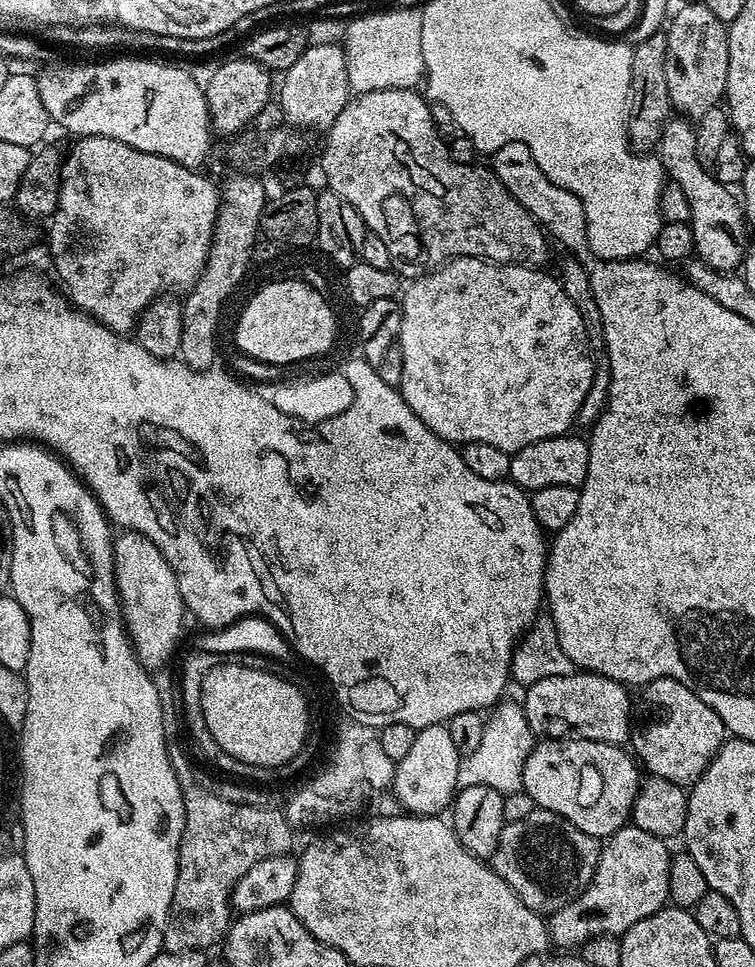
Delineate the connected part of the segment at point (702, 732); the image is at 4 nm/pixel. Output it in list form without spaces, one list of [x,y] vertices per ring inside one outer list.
[[[669,676],[651,680],[646,685],[646,692],[649,702],[657,704],[664,717],[646,725],[641,732],[640,729],[633,731],[630,737],[631,751],[645,769],[648,767],[651,775],[681,786],[695,784],[724,744],[726,729],[722,718],[718,718],[718,714],[714,714],[714,710],[710,710],[710,706],[706,706],[706,702],[702,702],[694,690],[682,686],[682,682]]]

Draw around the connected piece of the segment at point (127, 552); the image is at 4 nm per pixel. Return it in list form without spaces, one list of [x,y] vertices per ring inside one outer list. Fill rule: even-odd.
[[[121,531],[115,537],[114,570],[116,571],[116,594],[120,597],[120,607],[128,638],[136,650],[136,657],[149,670],[157,670],[172,656],[180,631],[184,628],[186,609],[180,597],[178,582],[170,562],[162,558],[162,550],[137,532]]]

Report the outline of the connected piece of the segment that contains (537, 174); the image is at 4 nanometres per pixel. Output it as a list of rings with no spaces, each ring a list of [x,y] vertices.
[[[506,142],[506,146],[496,149],[491,160],[490,167],[502,186],[506,186],[509,194],[536,219],[537,224],[553,241],[556,239],[564,250],[572,254],[585,251],[586,217],[582,202],[574,194],[550,182],[546,174],[542,174],[542,166],[538,166],[538,162],[534,162],[534,154],[530,154],[530,146],[522,142]]]

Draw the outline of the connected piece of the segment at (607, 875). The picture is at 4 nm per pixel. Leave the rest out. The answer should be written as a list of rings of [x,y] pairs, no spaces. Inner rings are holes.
[[[625,826],[603,841],[592,884],[574,902],[562,906],[547,917],[548,938],[560,950],[576,950],[595,936],[623,936],[634,922],[669,903],[669,845],[646,830]]]

